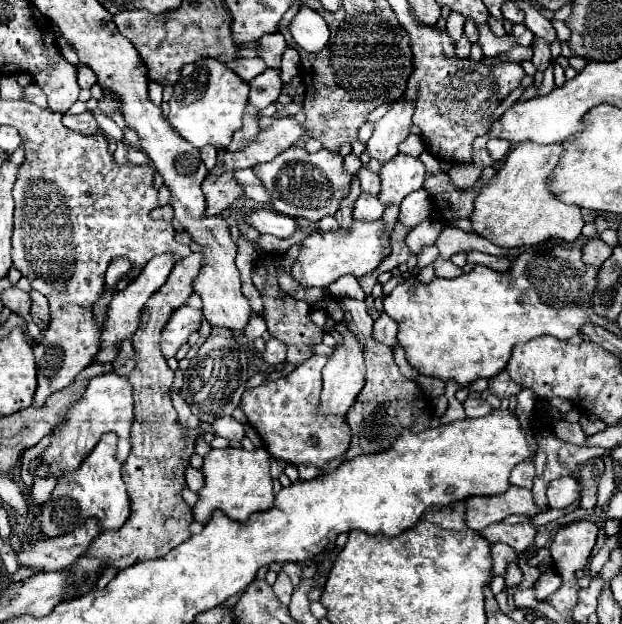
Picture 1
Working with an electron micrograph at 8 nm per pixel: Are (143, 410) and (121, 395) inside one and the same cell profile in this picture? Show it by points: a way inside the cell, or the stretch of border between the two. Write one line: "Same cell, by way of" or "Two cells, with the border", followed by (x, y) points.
Two cells, with the border (122, 463), (126, 462), (130, 454), (130, 435), (134, 418), (132, 384), (128, 381), (127, 376)

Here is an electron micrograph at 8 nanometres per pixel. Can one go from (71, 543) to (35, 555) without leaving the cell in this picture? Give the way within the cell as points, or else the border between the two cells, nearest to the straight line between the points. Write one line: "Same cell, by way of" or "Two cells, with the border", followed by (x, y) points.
Same cell, by way of (38, 554)

